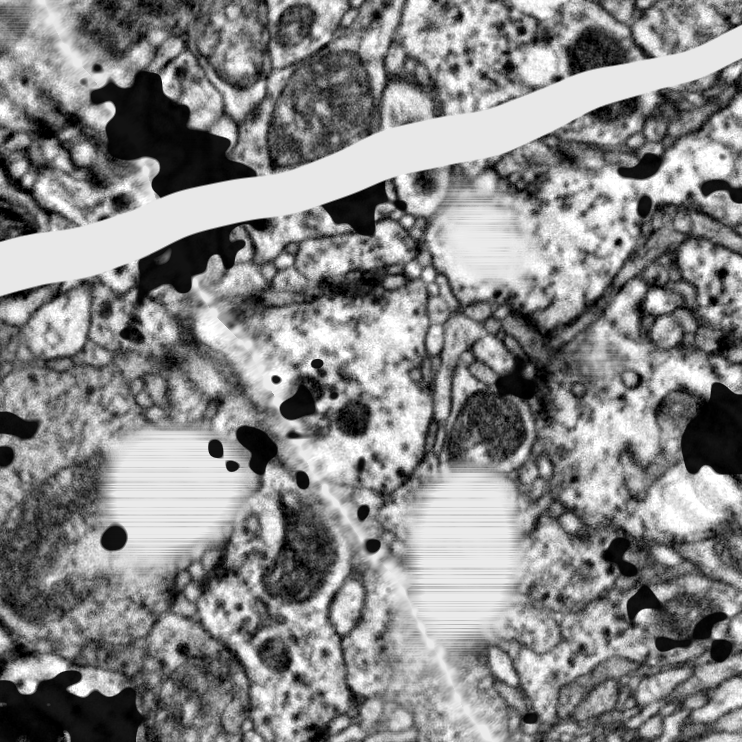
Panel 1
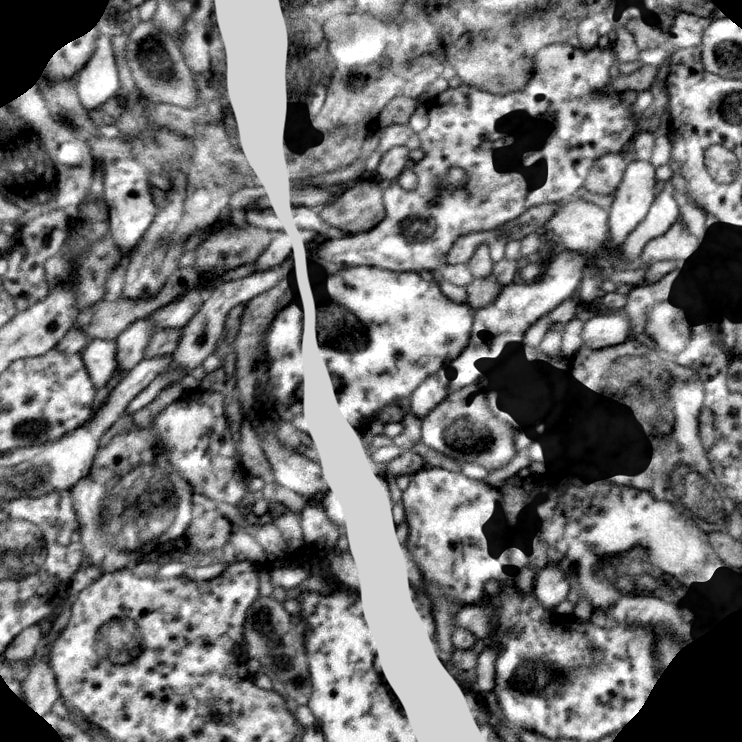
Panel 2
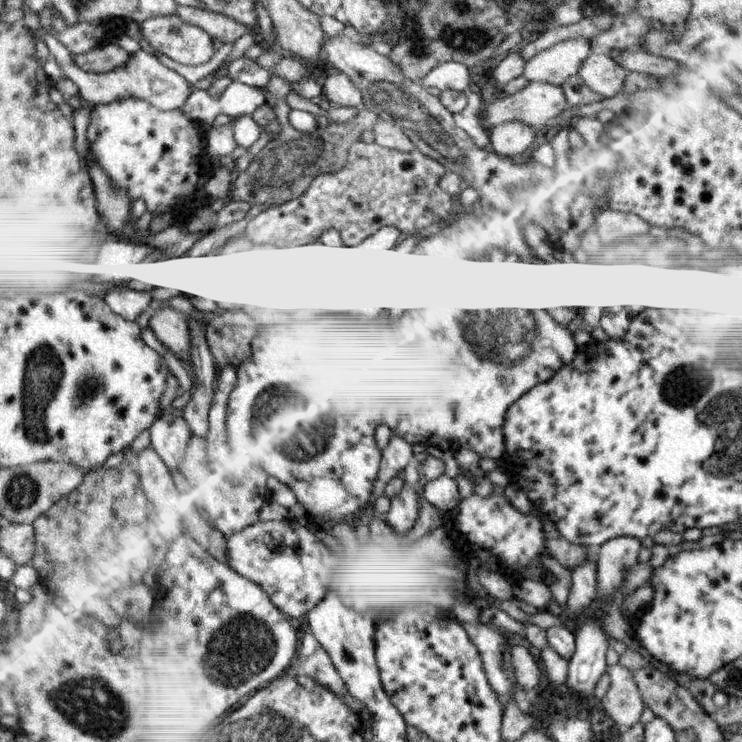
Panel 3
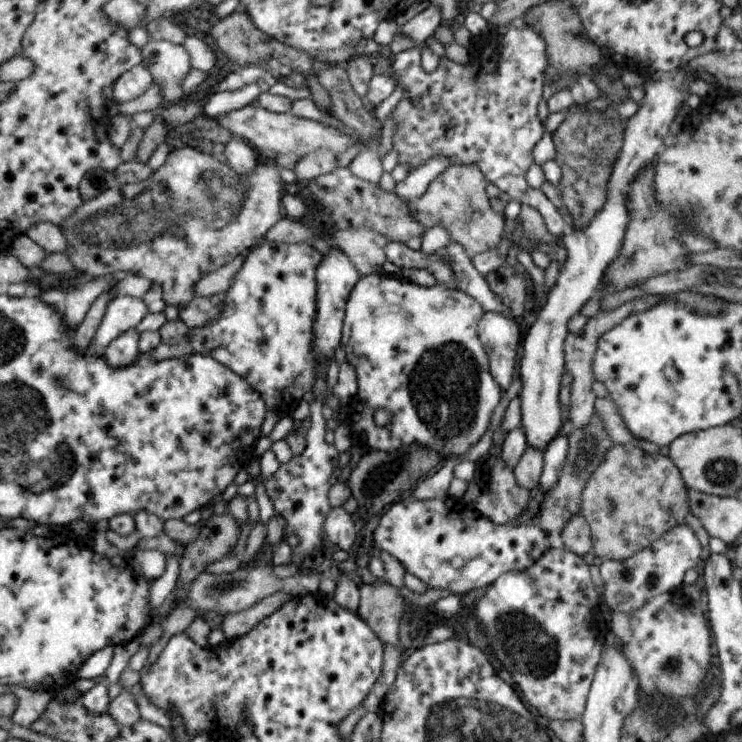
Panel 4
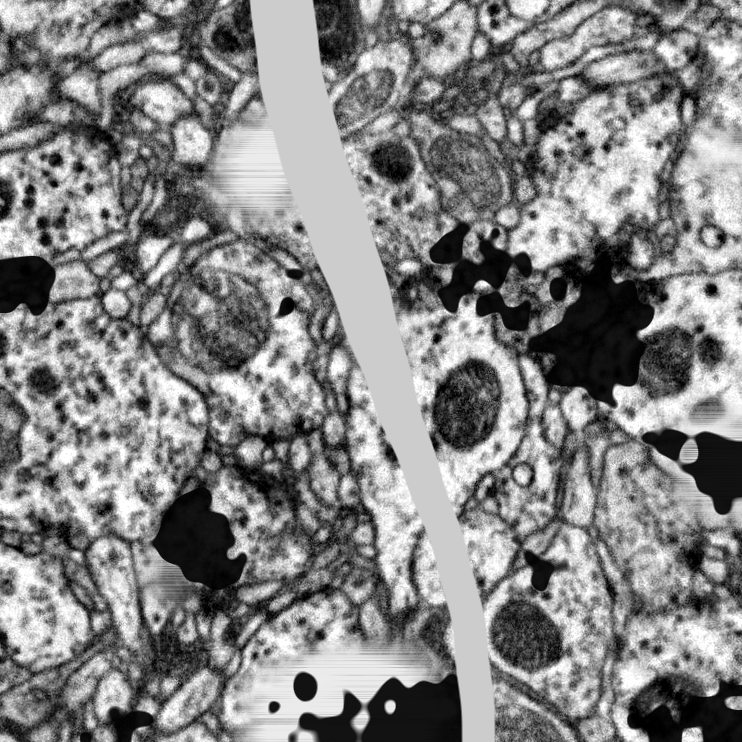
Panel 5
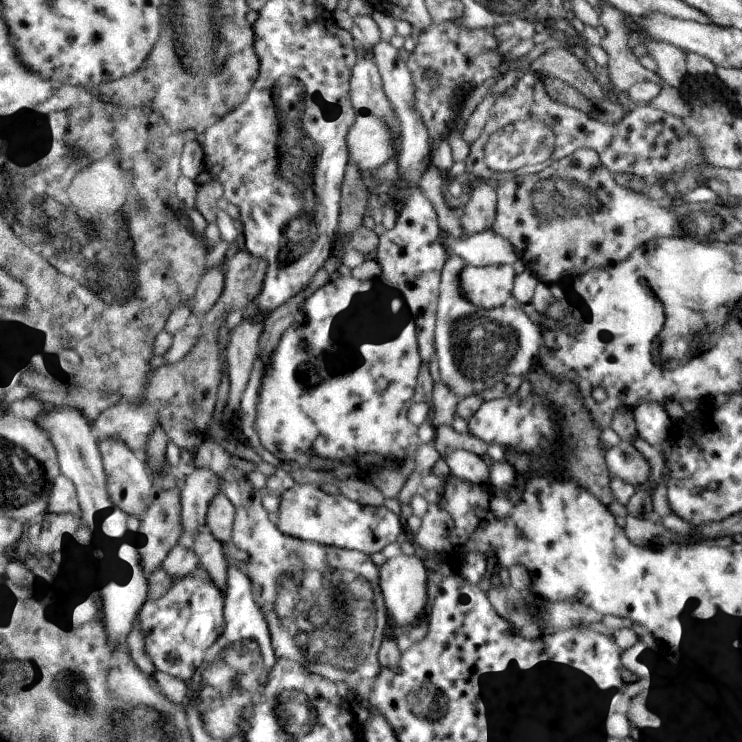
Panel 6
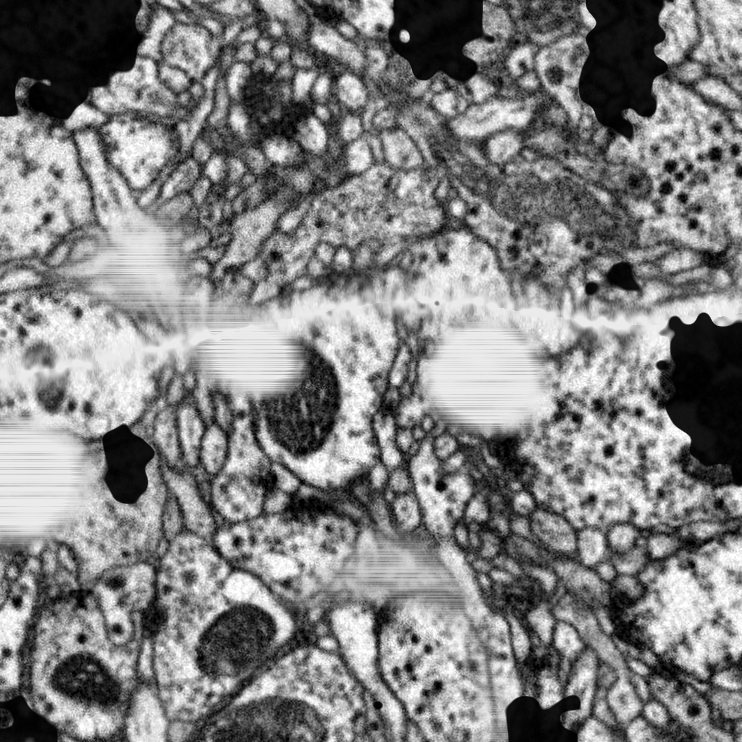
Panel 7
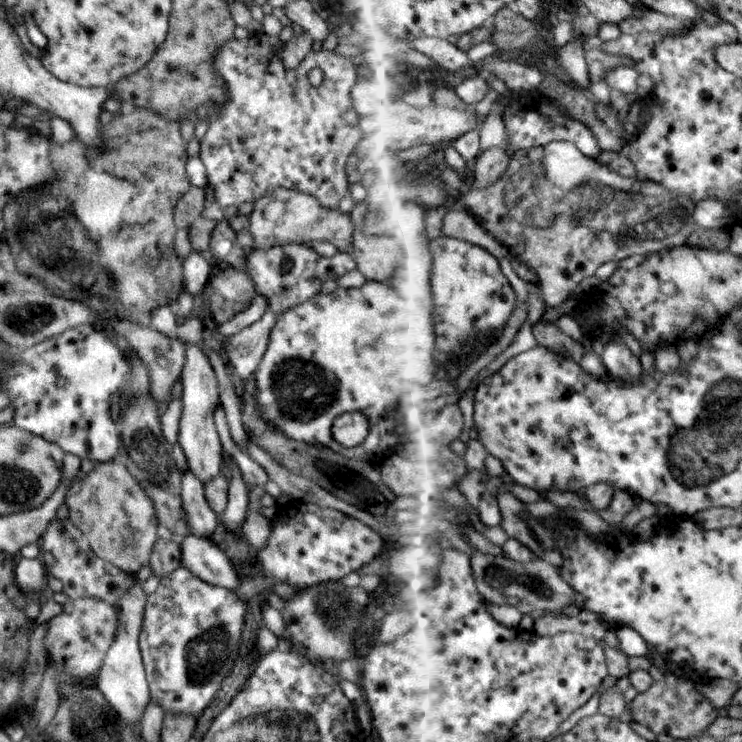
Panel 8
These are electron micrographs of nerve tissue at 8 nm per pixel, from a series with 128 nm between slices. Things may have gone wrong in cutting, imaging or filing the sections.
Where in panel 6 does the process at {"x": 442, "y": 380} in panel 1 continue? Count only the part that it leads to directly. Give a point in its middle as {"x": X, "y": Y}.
{"x": 446, "y": 439}

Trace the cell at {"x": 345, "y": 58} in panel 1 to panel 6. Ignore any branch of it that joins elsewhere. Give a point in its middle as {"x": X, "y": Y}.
{"x": 324, "y": 607}

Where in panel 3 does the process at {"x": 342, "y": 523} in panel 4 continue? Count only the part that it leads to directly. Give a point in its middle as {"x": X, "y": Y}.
{"x": 403, "y": 515}

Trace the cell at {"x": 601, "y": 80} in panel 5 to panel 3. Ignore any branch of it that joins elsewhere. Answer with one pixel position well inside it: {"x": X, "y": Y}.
{"x": 113, "y": 57}

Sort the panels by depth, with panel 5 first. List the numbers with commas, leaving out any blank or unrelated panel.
5, 3, 7, 4, 8, 2, 6, 1

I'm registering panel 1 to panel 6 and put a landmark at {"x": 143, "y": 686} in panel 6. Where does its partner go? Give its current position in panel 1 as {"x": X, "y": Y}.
{"x": 149, "y": 44}

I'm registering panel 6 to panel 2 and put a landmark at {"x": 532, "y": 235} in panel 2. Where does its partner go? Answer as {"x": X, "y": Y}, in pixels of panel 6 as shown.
{"x": 364, "y": 179}

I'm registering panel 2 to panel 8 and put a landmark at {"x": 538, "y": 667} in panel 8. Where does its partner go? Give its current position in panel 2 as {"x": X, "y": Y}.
{"x": 223, "y": 706}

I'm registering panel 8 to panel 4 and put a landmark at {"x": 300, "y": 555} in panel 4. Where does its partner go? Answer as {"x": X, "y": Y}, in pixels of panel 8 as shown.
{"x": 437, "y": 544}

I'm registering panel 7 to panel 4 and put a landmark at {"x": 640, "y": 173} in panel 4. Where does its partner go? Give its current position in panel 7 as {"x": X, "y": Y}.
{"x": 93, "y": 174}

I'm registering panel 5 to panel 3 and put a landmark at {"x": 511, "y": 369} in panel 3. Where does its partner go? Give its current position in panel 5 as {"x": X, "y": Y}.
{"x": 211, "y": 357}

